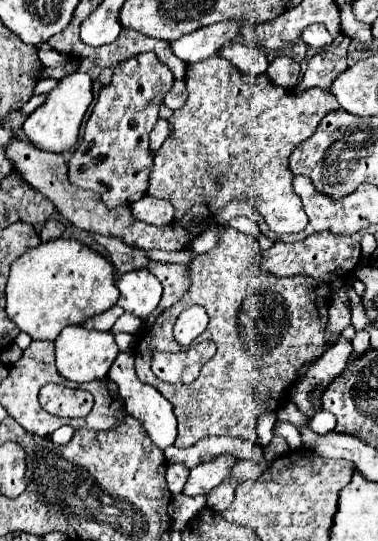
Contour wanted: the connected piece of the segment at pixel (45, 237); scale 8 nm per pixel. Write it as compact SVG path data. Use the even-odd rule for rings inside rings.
M49 219L49 221L43 225L43 229L41 229L41 241L53 241L53 239L61 237L63 231L65 231L65 225L63 225L61 221Z

